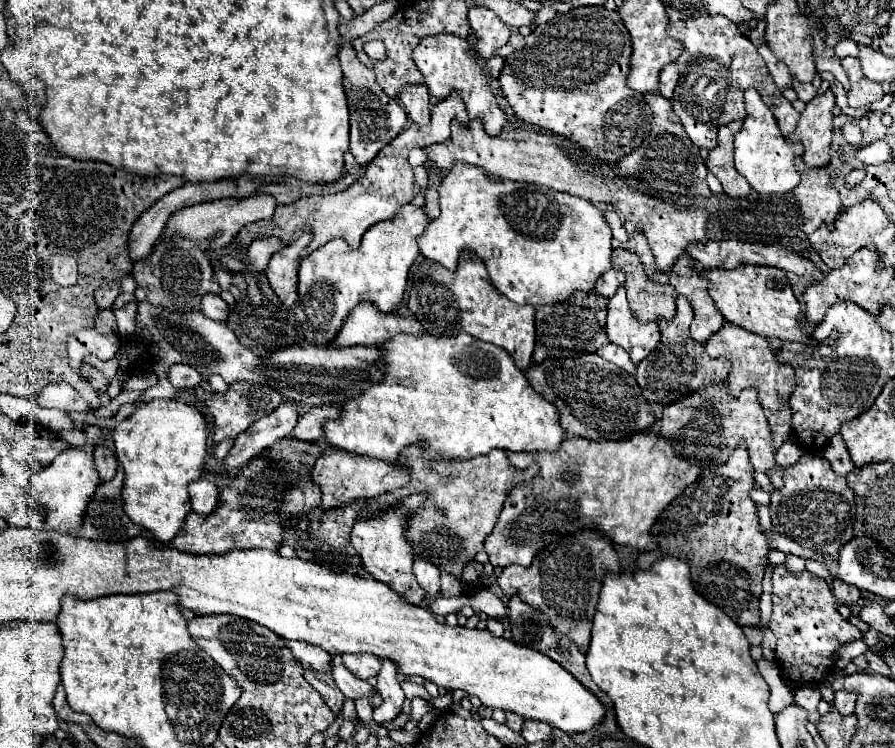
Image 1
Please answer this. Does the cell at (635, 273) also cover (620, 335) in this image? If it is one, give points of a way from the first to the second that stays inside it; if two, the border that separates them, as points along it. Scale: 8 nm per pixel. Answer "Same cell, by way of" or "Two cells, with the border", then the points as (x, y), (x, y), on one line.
Two cells, with the border (624, 285), (626, 289), (626, 296), (629, 302), (630, 310), (635, 312), (636, 318), (643, 323), (658, 320)

